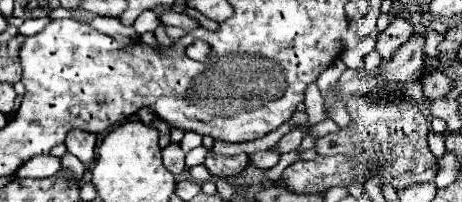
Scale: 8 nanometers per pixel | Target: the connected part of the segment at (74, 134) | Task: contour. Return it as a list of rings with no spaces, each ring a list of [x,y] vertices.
[[[73,129],[69,131],[65,139],[67,151],[71,151],[75,157],[79,157],[83,163],[91,163],[95,159],[95,145],[97,145],[97,135]]]

